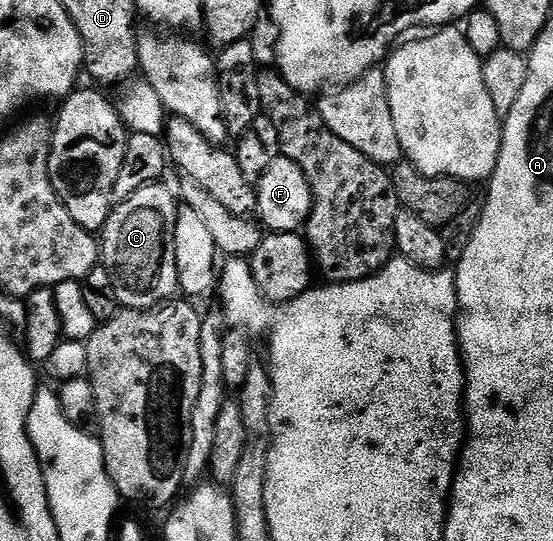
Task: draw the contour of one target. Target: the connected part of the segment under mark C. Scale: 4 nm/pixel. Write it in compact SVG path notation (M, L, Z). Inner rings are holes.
M164 183L141 184L123 199L125 201L121 205L119 202L108 214L98 253L104 270L110 275L117 302L125 309L148 309L169 300L178 289L174 259L178 201Z

